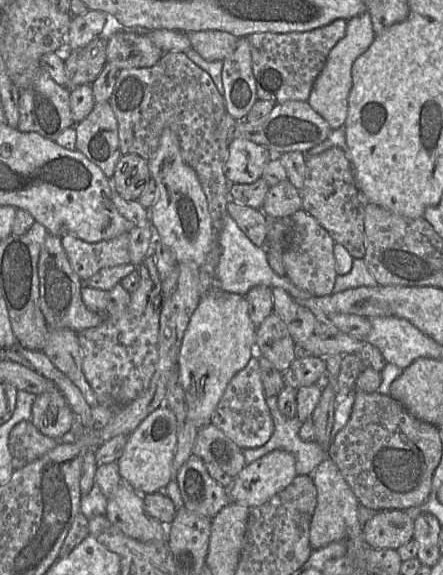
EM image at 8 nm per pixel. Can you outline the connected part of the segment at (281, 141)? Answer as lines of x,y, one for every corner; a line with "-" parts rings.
291,100
275,104
266,119
260,124
246,120
237,121
233,137
253,141
266,147
275,155
280,155
290,151
306,153
309,149
326,140
331,132
332,128
328,122
307,101

